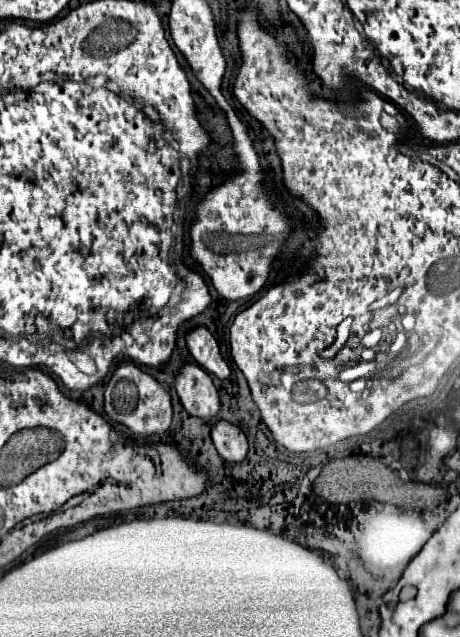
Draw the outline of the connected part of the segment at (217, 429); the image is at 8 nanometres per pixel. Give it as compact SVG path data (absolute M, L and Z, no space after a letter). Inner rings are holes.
M217 421L217 425L211 427L211 437L217 453L227 463L241 463L247 459L249 443L237 425L231 425L227 421Z

